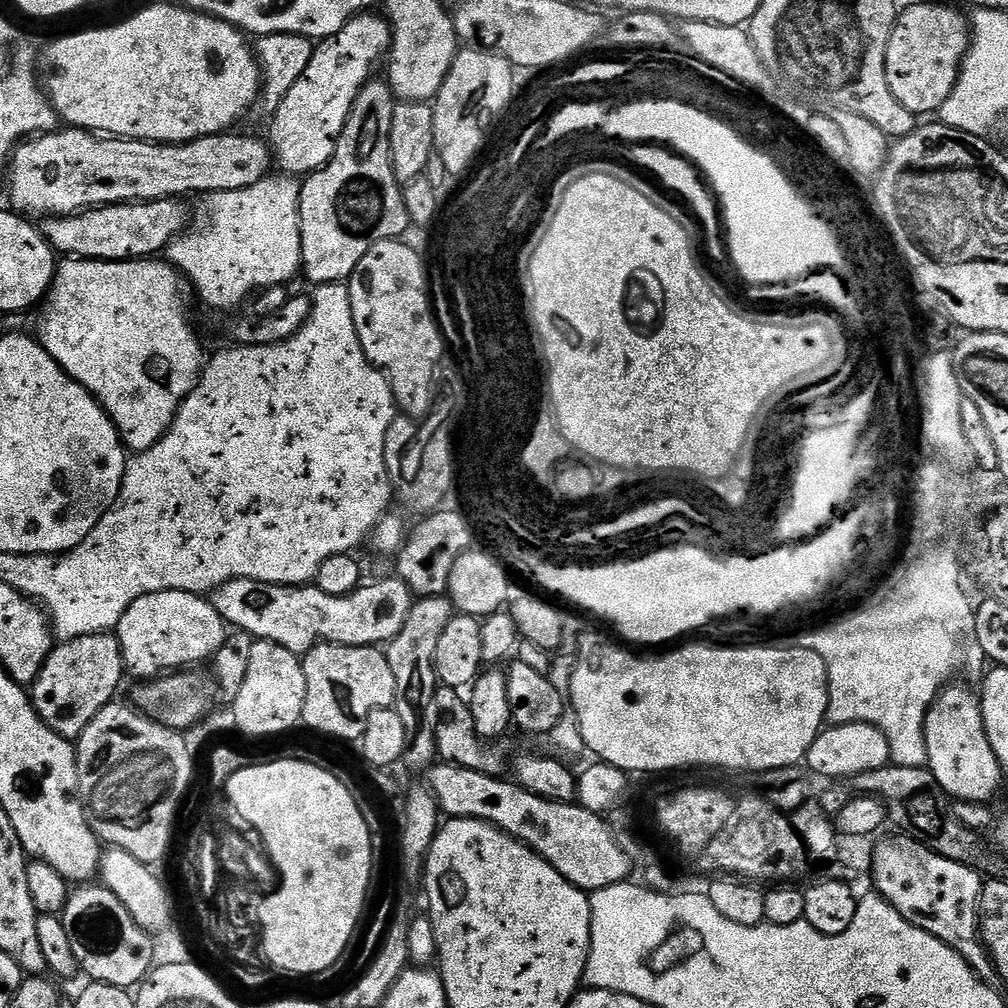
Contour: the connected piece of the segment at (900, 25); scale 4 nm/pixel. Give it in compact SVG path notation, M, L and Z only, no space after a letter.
M912 4L896 17L896 25L890 34L890 42L884 59L886 82L890 86L890 94L906 106L917 117L924 118L927 112L939 113L941 106L950 98L950 90L960 77L960 64L968 52L970 43L970 20L956 8L947 8L944 4Z

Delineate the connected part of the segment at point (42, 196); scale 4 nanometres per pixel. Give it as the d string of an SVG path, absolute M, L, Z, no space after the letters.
M71 126L63 130L37 134L16 145L6 171L8 196L17 213L51 218L110 204L184 198L187 192L242 190L263 180L274 164L269 145L256 136L221 134L187 140L185 144L153 144L101 138Z

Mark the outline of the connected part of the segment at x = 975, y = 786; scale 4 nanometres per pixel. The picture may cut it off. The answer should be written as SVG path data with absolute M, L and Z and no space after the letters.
M945 687L926 714L926 767L932 774L935 787L945 797L953 796L951 799L956 802L965 800L988 804L991 796L999 790L1000 779L1005 779L1006 773L1000 768L994 750L990 750L990 738L986 738L979 695L968 688L952 687Z

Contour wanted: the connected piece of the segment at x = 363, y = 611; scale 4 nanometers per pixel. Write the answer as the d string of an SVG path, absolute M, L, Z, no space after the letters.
M389 574L385 580L380 580L377 584L367 584L357 588L350 596L335 596L322 594L322 590L315 586L231 580L221 588L215 588L210 594L210 599L214 610L218 610L218 614L224 619L225 625L246 632L256 640L269 640L278 646L286 646L286 650L290 650L295 656L303 657L311 648L317 648L319 644L370 648L387 645L388 641L399 634L414 603L409 587L395 574Z

